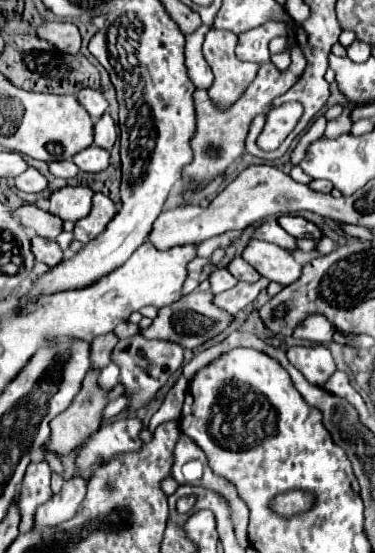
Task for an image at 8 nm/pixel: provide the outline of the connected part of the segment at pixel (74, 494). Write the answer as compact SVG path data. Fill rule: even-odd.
M80 475L68 479L60 493L52 495L44 505L36 509L36 525L34 527L54 527L74 517L78 505L86 495L86 481Z

